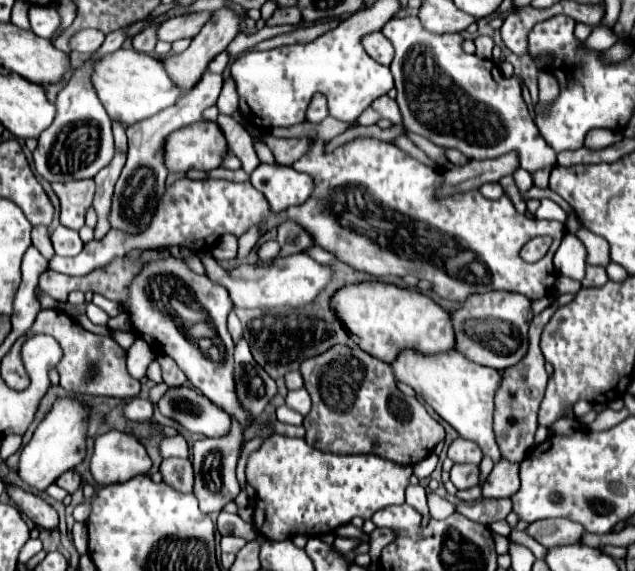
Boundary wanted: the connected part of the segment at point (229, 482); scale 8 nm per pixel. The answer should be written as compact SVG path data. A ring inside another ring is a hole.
M231 419L229 435L215 437L215 439L199 439L193 443L193 469L195 469L193 493L203 513L219 513L225 507L225 503L235 501L235 497L239 495L241 487L235 477L235 467L237 467L237 459L241 453L245 429L247 425L239 423L237 419Z

